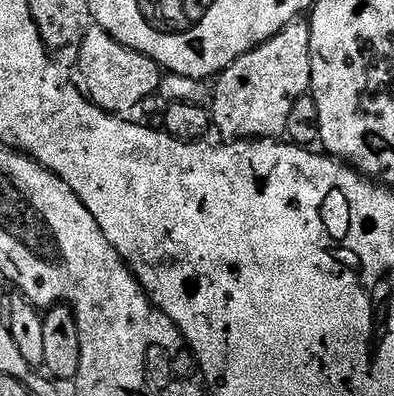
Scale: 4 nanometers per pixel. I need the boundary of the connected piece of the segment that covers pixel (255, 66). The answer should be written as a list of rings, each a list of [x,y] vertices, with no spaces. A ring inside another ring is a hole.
[[[297,20],[270,40],[238,56],[218,75],[210,94],[210,122],[228,140],[279,139],[287,131],[294,100],[309,93],[312,84],[312,53],[308,22]]]

